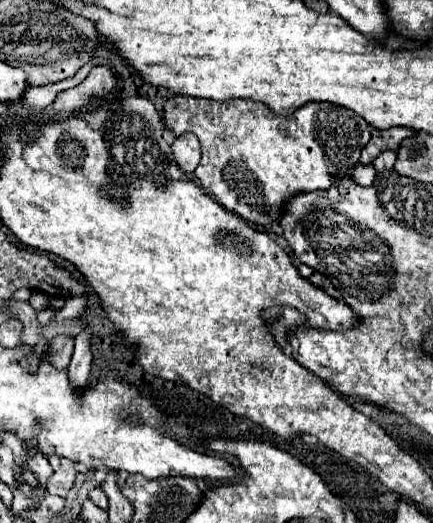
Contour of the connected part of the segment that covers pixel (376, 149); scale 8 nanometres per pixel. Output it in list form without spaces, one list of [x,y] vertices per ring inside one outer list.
[[[395,127],[395,129],[389,129],[389,131],[371,129],[371,141],[363,147],[359,163],[369,165],[369,163],[373,163],[373,159],[375,159],[377,155],[381,155],[383,151],[399,151],[399,145],[401,145],[409,135],[413,135],[413,129],[409,129],[409,127]]]

